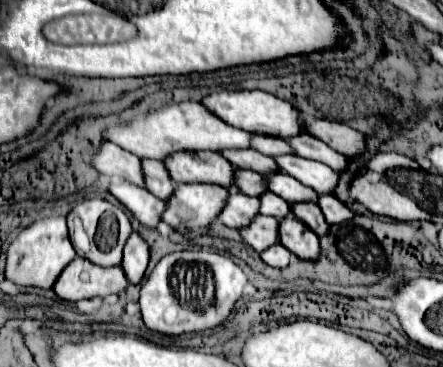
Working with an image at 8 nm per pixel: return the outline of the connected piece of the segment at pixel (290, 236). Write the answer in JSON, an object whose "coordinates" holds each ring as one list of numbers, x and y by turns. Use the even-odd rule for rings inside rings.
{"coordinates":[[294,216,280,220,280,242,302,260,320,258,320,240,318,236]]}

